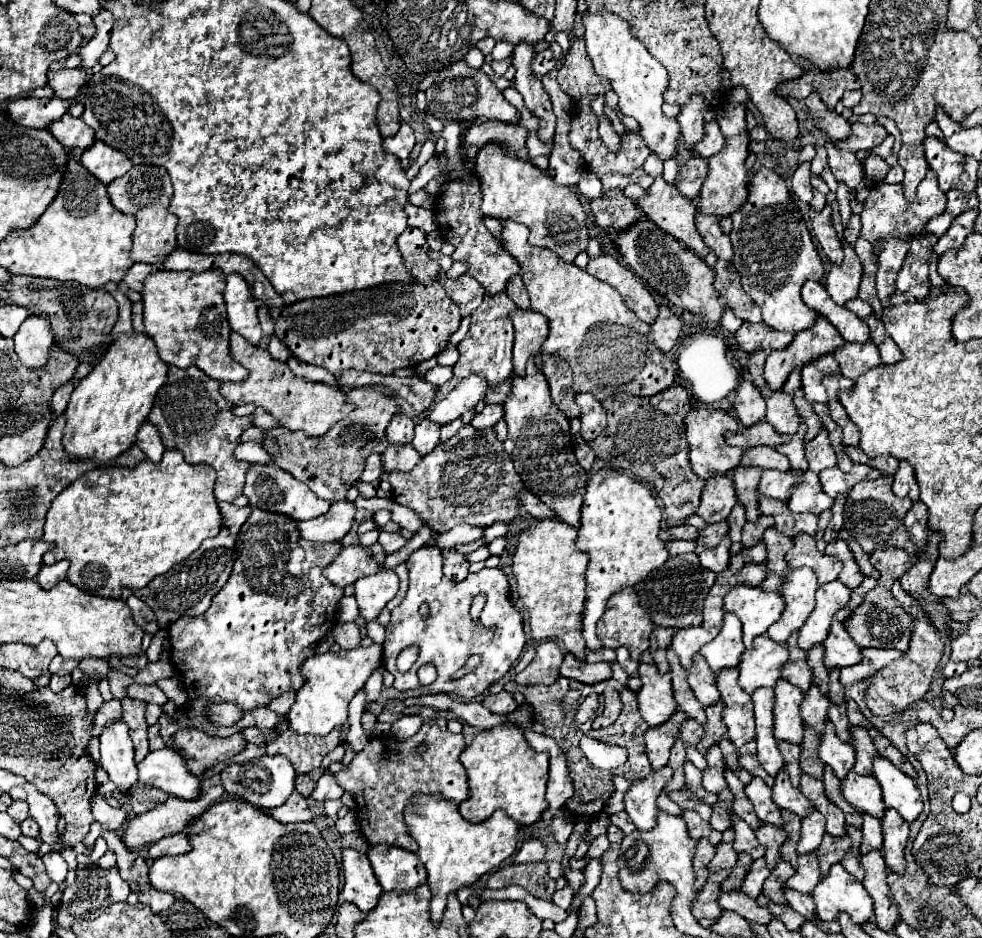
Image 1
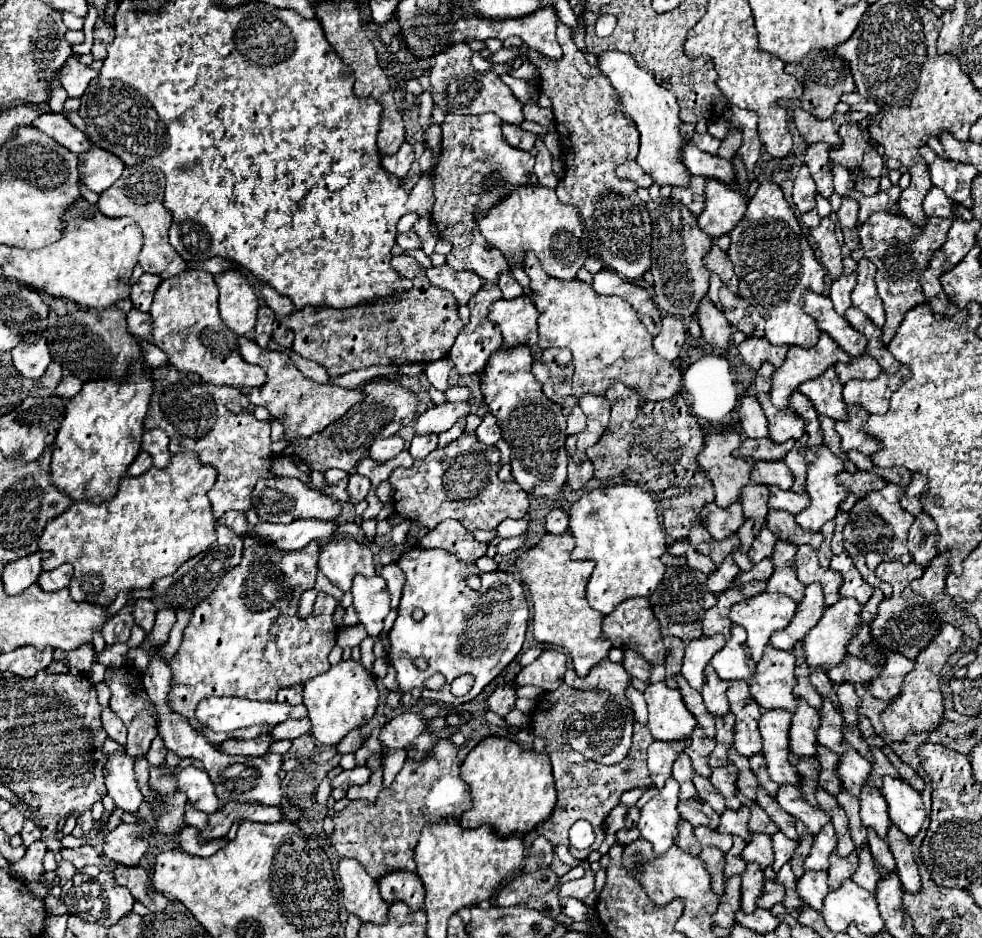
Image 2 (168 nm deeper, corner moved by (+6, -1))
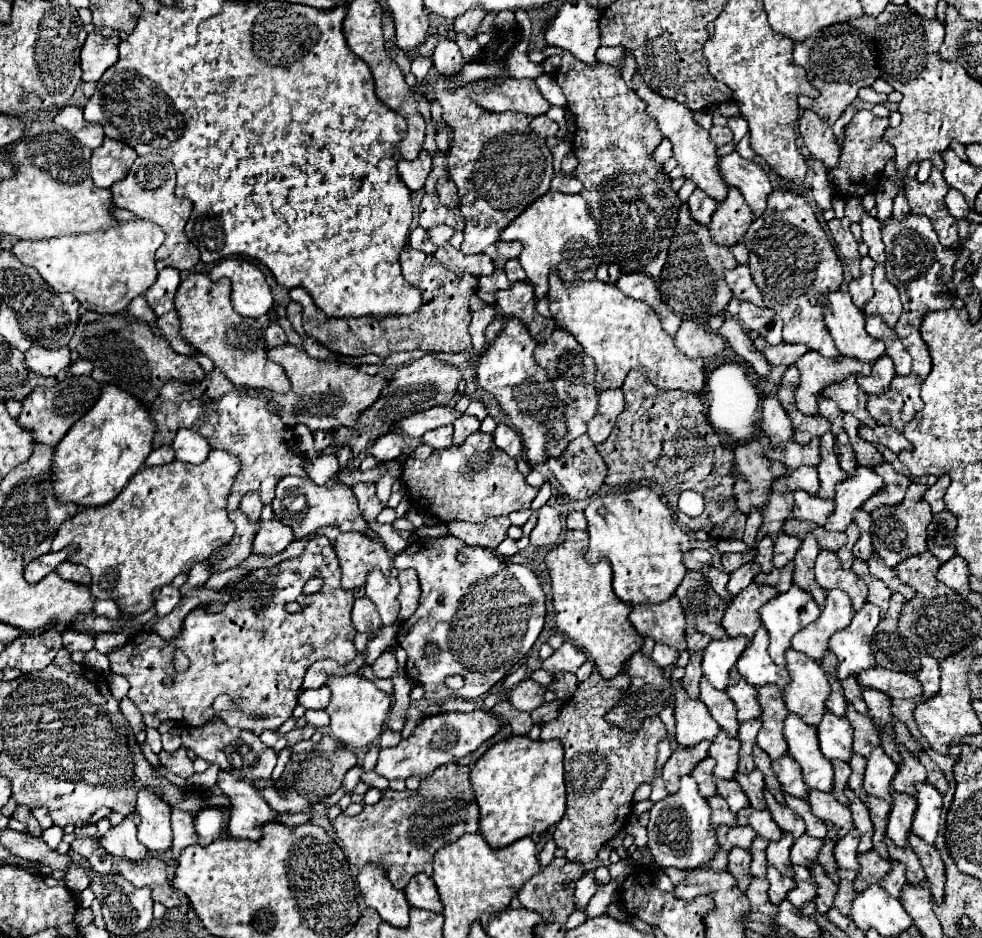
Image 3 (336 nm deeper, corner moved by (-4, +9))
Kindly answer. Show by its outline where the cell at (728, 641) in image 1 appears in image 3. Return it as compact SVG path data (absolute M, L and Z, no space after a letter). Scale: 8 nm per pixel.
M760 626L754 638L750 640L750 644L744 648L744 654L740 654L740 662L736 662L736 670L752 686L762 686L762 684L786 686L790 682L788 672L770 660L766 648L768 648L768 632L764 630L764 626Z

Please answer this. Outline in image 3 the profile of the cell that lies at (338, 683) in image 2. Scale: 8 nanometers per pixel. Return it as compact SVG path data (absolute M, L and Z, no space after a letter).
M332 674L332 678L328 678L326 686L330 688L332 696L330 696L330 704L326 706L326 712L330 714L330 732L332 736L348 746L368 746L372 744L380 732L382 732L382 724L388 720L388 712L390 712L390 696L382 690L376 688L376 684L364 676L356 674L346 674L346 676L336 676Z

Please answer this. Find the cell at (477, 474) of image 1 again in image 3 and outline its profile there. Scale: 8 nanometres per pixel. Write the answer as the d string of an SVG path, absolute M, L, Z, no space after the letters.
M476 432L460 446L434 450L430 458L418 460L410 456L404 462L402 484L410 494L410 502L422 514L432 514L442 522L486 522L488 518L508 516L530 506L538 488L526 484L524 476L516 470L516 460L508 458L504 450L494 444L492 434Z

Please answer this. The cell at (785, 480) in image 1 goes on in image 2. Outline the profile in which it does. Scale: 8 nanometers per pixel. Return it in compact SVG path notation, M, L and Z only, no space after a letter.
M770 488L770 508L772 510L790 510L792 514L800 514L802 508L806 510L810 504L808 494L796 494L796 492L782 492L780 488Z

